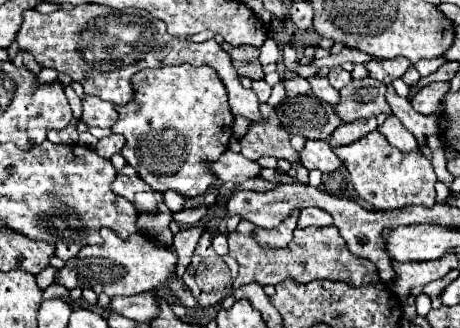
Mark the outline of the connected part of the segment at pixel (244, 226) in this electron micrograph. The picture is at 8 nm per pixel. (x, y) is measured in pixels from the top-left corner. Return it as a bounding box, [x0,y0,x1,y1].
[237,214,299,248]

